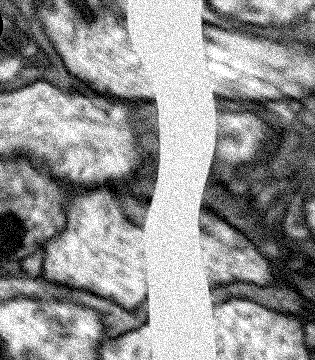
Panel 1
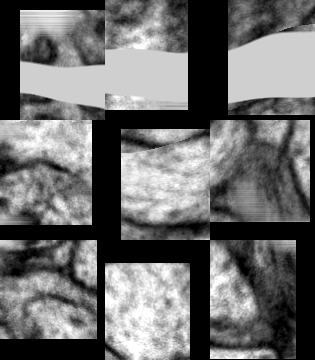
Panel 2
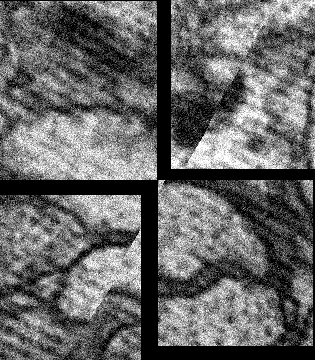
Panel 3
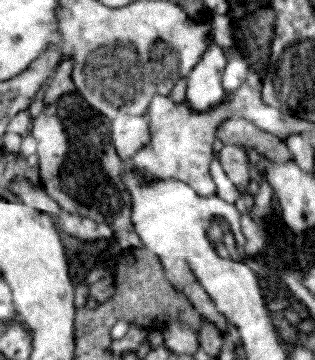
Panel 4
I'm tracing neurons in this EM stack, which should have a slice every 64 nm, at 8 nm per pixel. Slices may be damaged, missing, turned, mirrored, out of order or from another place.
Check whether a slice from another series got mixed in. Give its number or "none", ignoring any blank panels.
4

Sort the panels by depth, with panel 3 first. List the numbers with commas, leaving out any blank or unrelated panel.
3, 2, 1

